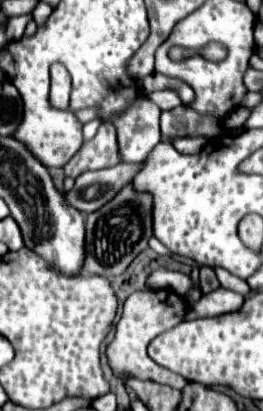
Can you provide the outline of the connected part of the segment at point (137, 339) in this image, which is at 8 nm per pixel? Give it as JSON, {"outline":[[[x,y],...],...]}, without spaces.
{"outline":[[[135,292],[131,294],[125,304],[123,304],[123,316],[117,324],[115,330],[115,338],[113,342],[107,346],[107,356],[109,356],[109,364],[113,368],[113,372],[121,378],[123,372],[129,372],[141,380],[153,380],[159,384],[167,384],[171,388],[181,390],[183,384],[187,384],[187,380],[183,376],[177,376],[175,372],[159,366],[157,362],[153,362],[147,356],[147,346],[149,342],[159,336],[161,332],[173,328],[175,324],[179,324],[183,320],[183,314],[187,310],[187,304],[181,296],[175,296],[171,292]]]}

